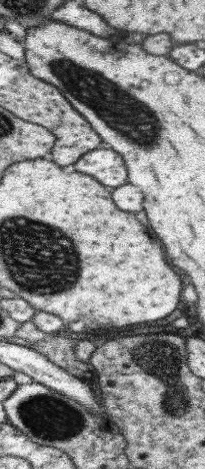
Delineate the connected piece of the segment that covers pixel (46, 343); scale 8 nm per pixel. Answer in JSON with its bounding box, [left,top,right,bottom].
[32,334,95,382]

